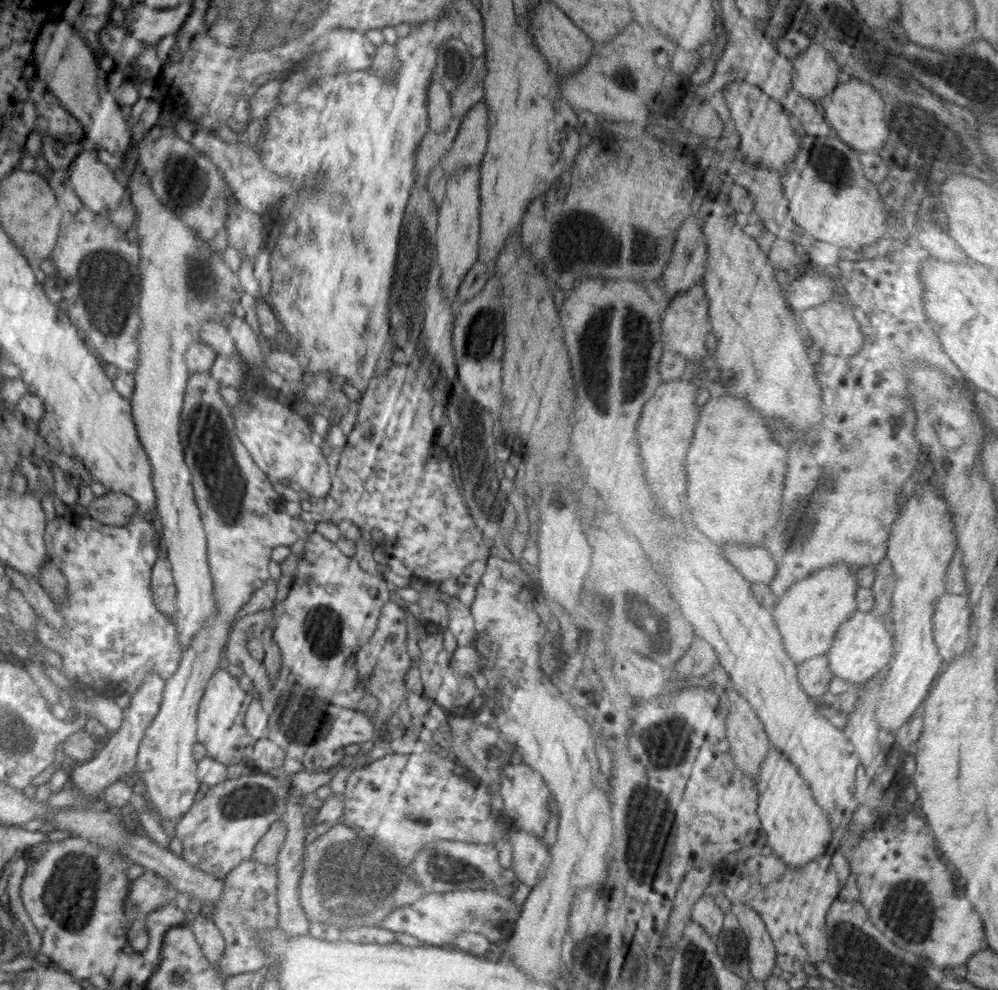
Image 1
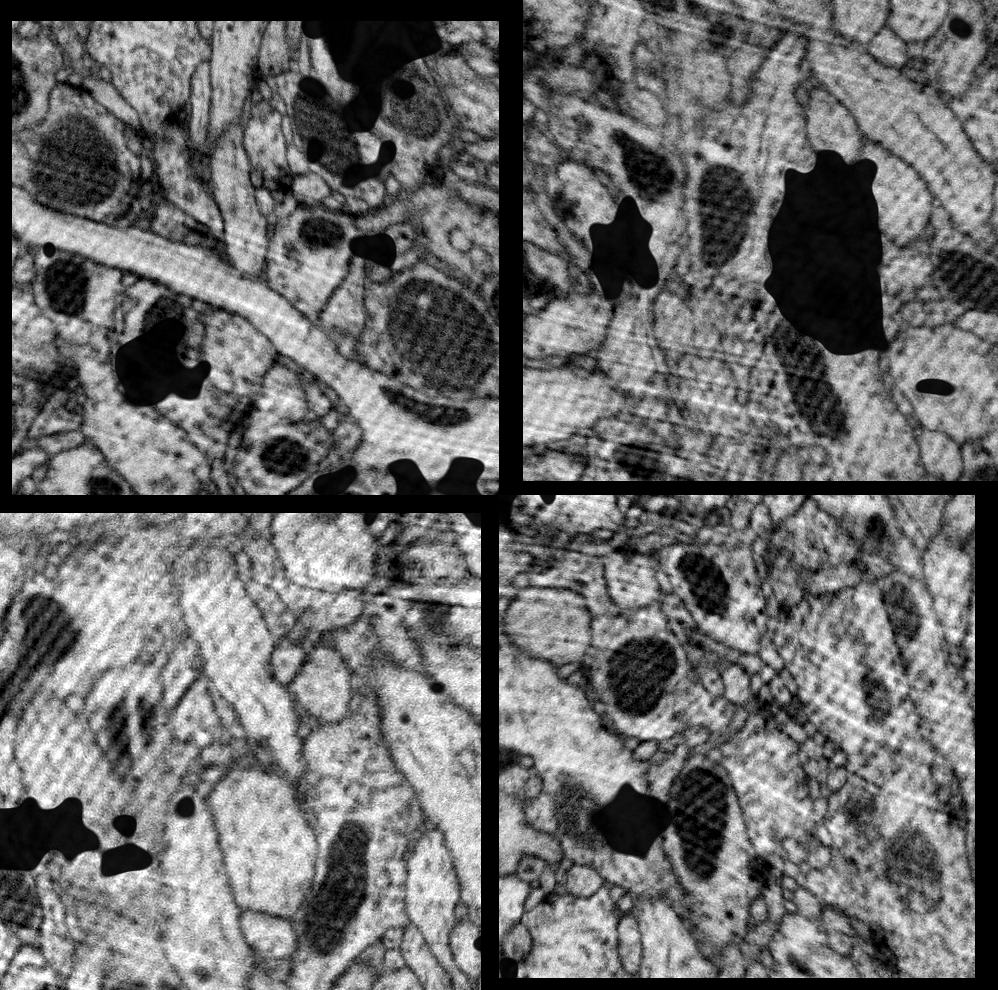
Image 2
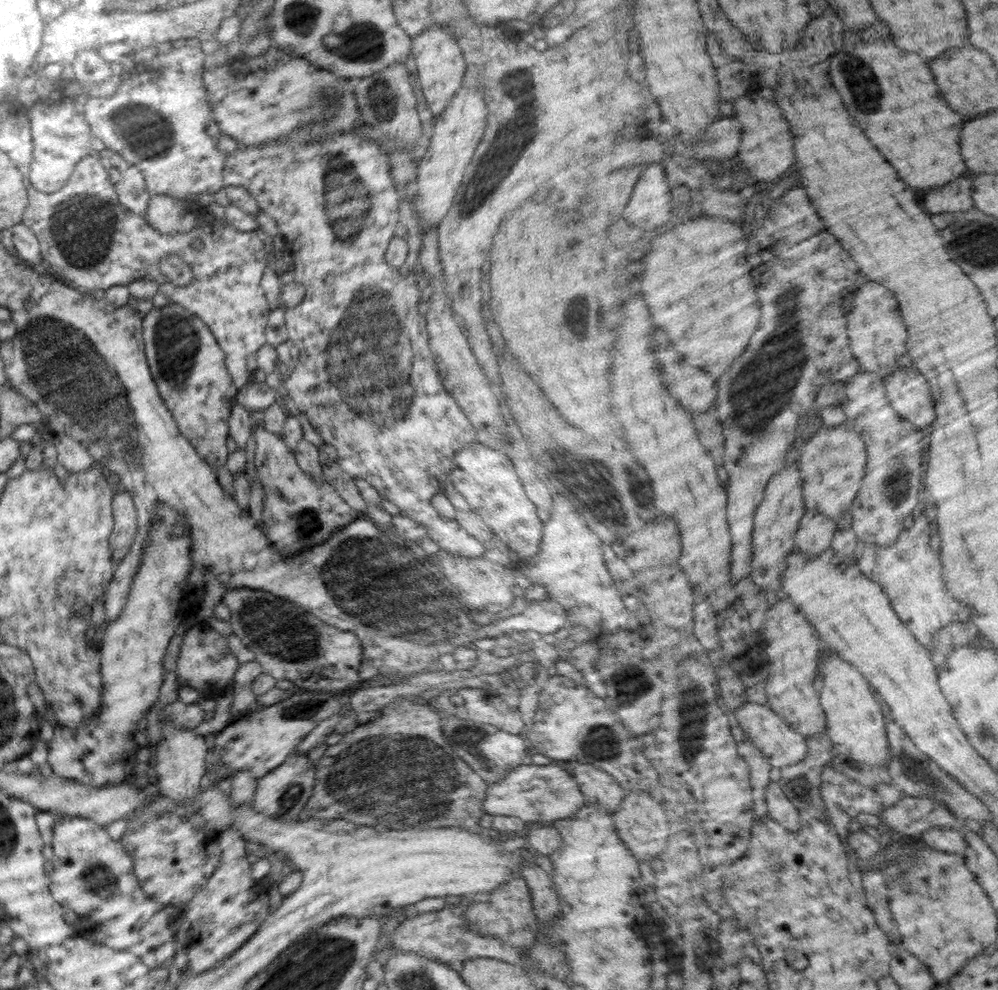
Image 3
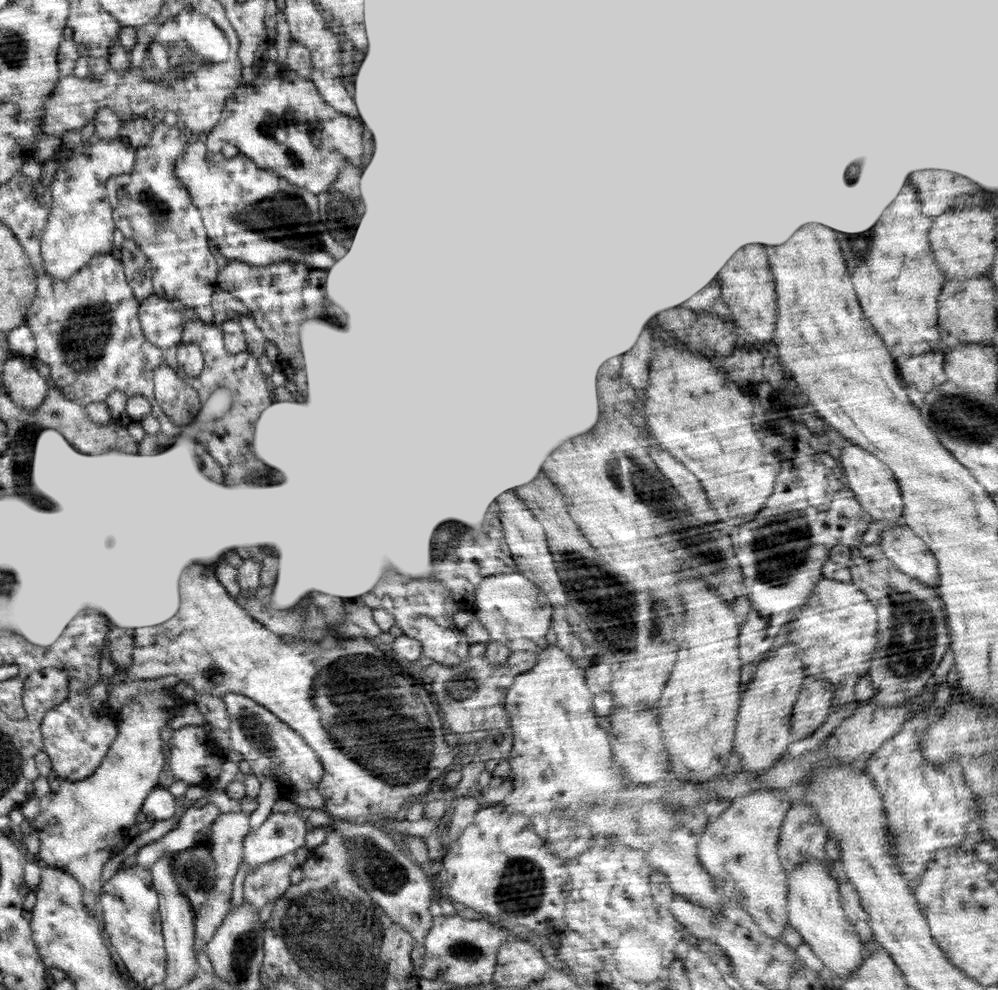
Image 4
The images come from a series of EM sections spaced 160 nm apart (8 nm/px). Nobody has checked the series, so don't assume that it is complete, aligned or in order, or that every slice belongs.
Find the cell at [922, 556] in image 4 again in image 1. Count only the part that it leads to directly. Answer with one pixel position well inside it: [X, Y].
[953, 623]

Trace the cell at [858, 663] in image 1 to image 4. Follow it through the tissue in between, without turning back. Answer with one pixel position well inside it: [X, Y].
[838, 627]

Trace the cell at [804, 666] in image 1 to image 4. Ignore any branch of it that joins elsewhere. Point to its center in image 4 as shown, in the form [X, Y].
[814, 707]

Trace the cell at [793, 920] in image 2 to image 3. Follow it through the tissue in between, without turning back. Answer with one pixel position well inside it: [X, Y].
[297, 511]

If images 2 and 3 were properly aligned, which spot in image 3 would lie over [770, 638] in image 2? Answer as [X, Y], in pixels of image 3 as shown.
[221, 171]

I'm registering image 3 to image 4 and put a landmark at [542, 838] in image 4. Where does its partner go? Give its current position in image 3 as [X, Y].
[615, 705]

